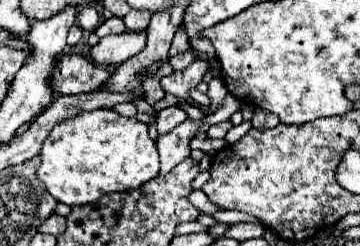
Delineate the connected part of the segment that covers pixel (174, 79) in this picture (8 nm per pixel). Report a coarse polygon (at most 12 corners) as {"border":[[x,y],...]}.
{"border":[[207,61],[161,79],[165,93],[193,103],[189,89],[203,81]]}

